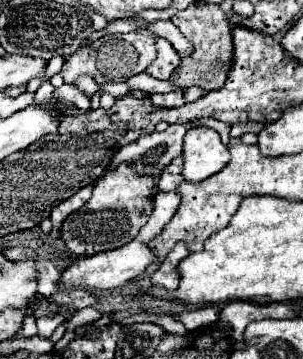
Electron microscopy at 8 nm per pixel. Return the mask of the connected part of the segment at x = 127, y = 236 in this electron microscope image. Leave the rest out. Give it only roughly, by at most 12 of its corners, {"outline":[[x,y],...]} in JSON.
{"outline":[[134,163],[106,171],[64,221],[78,257],[134,241],[154,179]]}

